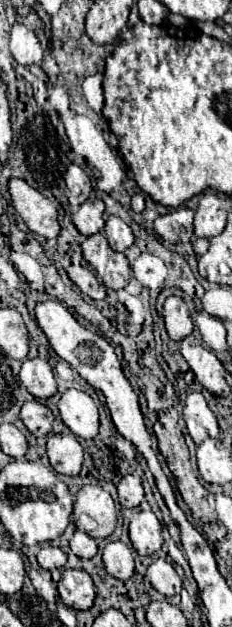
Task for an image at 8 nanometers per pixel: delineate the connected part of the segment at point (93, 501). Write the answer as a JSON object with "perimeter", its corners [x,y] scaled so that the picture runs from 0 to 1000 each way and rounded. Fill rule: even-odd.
{"perimeter":[[[362,774],[328,786],[319,834],[397,860],[457,860],[491,850],[509,815],[491,796],[431,774]]]}

